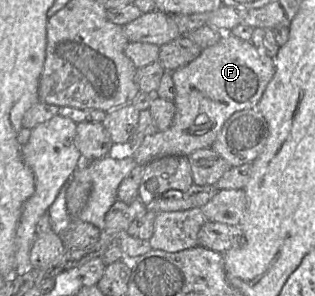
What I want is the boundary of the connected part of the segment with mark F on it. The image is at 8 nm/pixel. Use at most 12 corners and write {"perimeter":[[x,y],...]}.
{"perimeter":[[225,33],[171,72],[171,126],[140,141],[137,165],[210,148],[256,108],[274,61]]}

